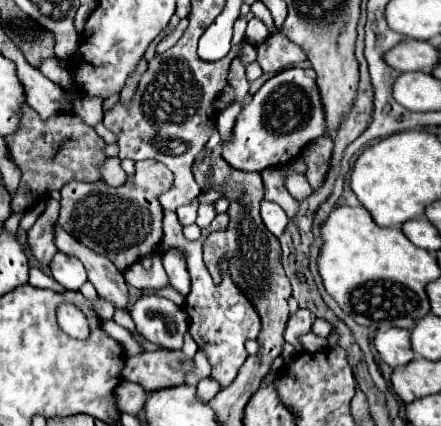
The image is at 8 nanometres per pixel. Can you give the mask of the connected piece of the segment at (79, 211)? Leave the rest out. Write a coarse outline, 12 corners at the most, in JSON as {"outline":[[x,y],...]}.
{"outline":[[172,172],[72,180],[58,224],[124,272],[160,246]]}

